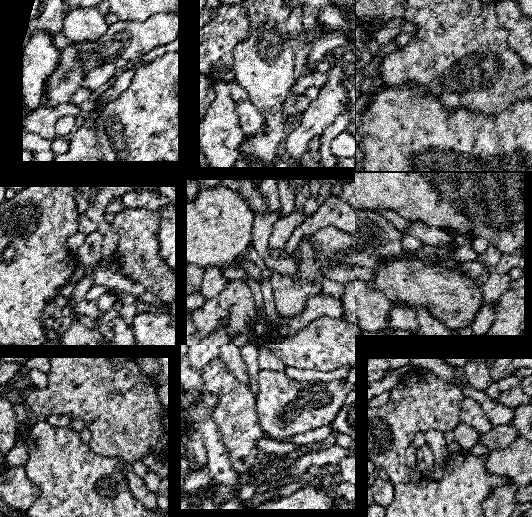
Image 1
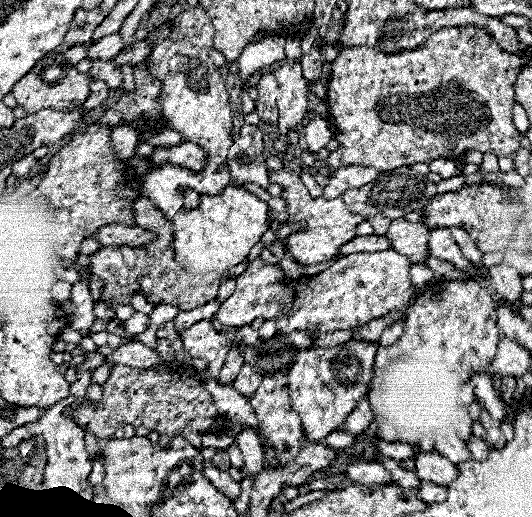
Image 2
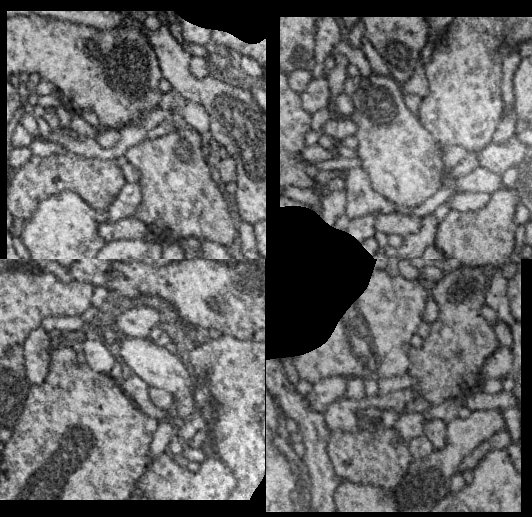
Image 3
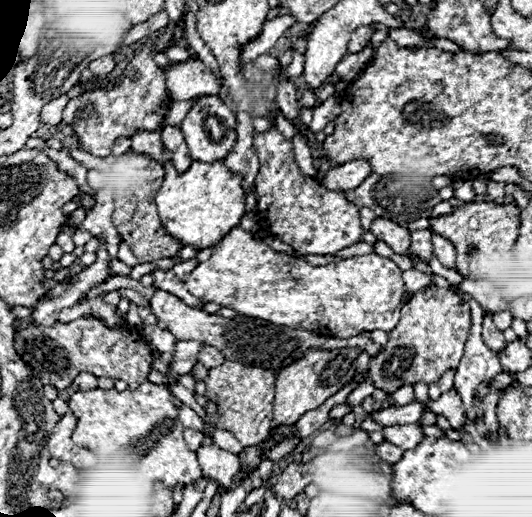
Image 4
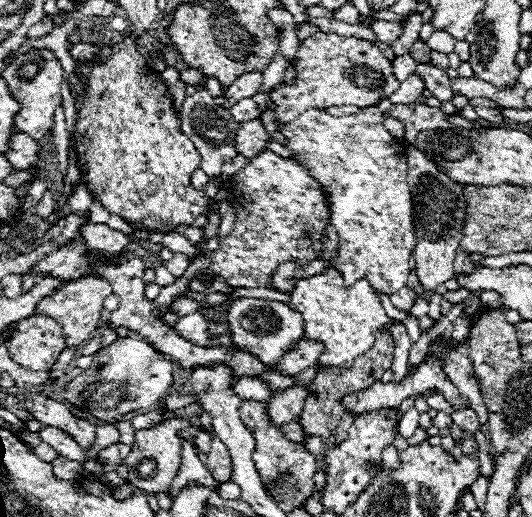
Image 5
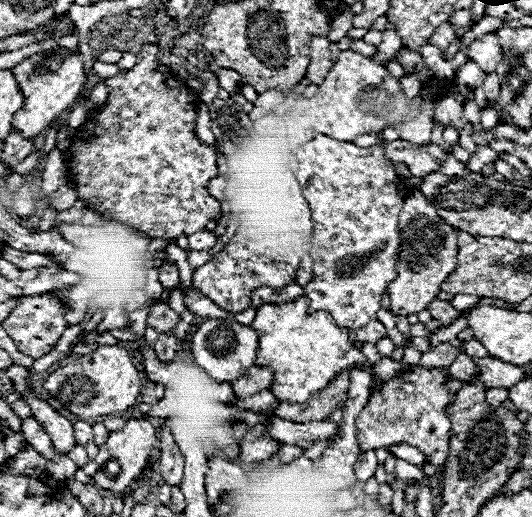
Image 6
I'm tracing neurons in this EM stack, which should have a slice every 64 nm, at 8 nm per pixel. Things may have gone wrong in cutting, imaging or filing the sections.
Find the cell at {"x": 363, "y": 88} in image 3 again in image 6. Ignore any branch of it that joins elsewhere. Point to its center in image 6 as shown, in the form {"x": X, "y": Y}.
{"x": 358, "y": 97}

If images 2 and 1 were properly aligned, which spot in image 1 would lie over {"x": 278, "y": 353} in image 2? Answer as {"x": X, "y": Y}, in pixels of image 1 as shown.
{"x": 249, "y": 368}

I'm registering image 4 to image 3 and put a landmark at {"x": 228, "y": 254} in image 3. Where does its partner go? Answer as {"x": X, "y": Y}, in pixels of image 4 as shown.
{"x": 169, "y": 33}

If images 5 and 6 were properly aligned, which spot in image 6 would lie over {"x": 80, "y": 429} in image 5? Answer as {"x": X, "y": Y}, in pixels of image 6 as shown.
{"x": 57, "y": 420}

